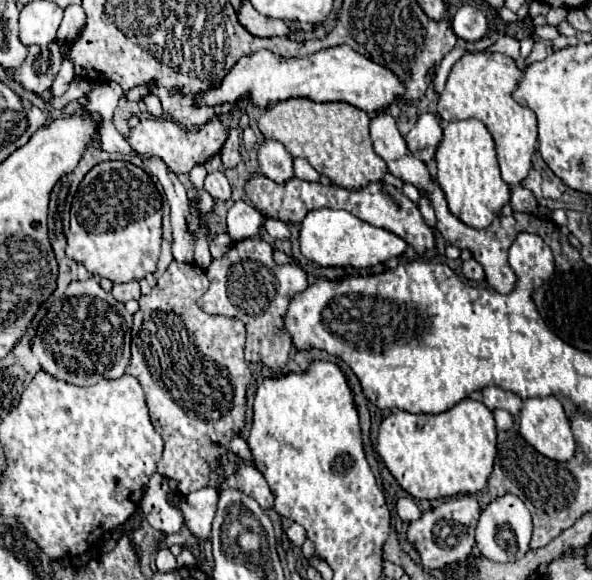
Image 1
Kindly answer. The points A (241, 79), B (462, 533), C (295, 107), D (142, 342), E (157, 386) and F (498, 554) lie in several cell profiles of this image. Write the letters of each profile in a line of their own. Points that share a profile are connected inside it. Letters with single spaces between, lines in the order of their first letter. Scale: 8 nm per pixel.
A
B
C
D E
F

